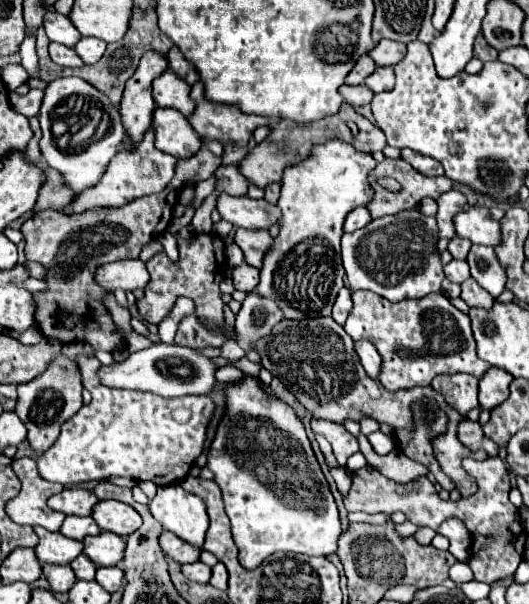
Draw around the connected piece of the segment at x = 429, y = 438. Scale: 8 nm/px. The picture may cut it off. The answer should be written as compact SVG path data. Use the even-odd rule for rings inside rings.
M428 400L426 403L428 407L436 415L431 424L425 421L424 409L418 403L413 403L411 408L413 412L414 427L412 429L394 429L392 435L394 435L394 443L396 443L396 449L402 451L406 457L422 463L430 469L429 471L435 475L436 481L440 481L440 487L446 489L446 491L452 491L454 489L454 483L450 477L444 475L444 471L440 469L436 457L434 457L434 451L432 451L432 441L440 435L444 435L446 431L446 423L448 423L448 417L445 413L437 408L434 400Z

